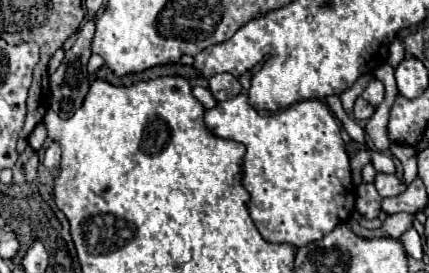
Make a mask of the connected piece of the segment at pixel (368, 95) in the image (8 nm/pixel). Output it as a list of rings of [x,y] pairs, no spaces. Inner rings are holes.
[[[372,81],[368,87],[366,87],[366,91],[362,93],[362,97],[370,103],[370,101],[382,101],[384,99],[384,85],[382,85],[382,81]]]

